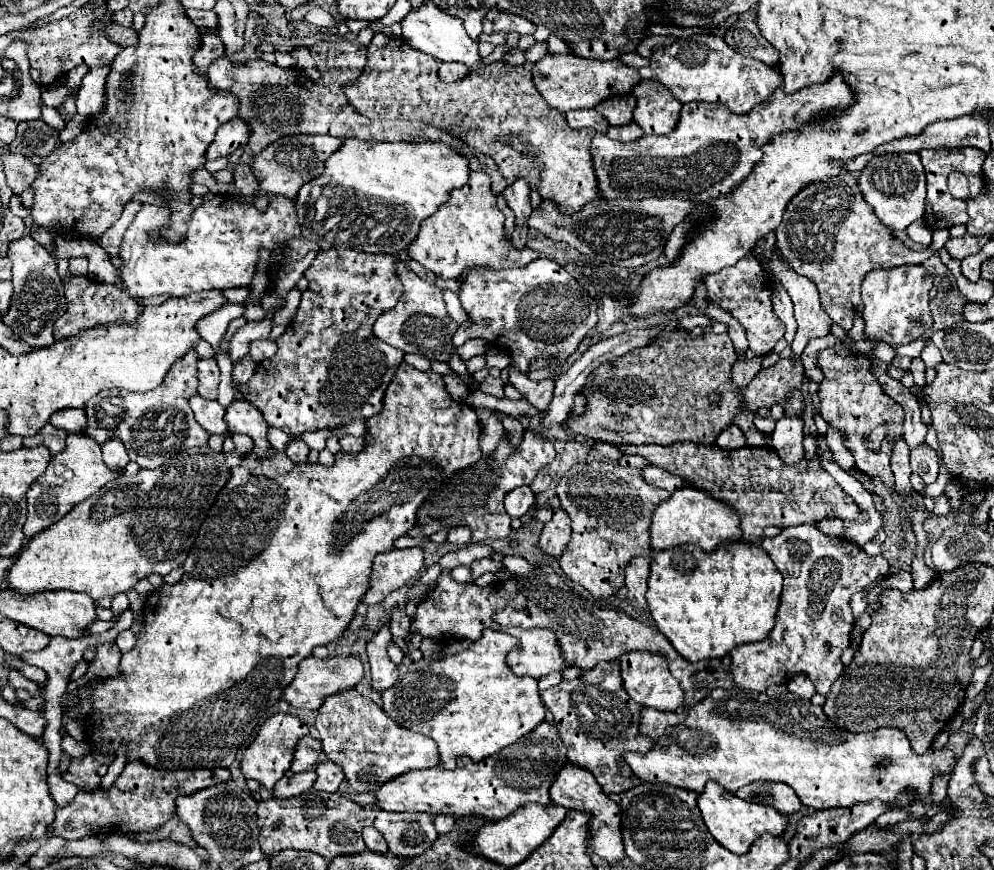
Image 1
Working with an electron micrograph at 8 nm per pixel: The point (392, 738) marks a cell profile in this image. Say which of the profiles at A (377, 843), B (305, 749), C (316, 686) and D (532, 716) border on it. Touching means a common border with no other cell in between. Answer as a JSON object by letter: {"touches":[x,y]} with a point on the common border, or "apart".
{"A":"apart","B":{"touches":[321,749]},"C":{"touches":[334,693]},"D":{"touches":[412,730]}}

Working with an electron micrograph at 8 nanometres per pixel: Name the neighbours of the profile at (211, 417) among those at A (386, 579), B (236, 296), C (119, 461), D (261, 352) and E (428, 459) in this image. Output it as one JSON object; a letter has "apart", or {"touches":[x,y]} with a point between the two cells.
{"A":"apart","B":"apart","C":"apart","D":"apart","E":{"touches":[225,420]}}

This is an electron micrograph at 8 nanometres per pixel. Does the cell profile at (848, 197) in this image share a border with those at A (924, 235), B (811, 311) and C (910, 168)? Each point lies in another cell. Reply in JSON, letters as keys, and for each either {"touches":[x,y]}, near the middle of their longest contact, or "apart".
{"A":{"touches":[931,237]},"B":{"touches":[810,280]},"C":{"touches":[871,206]}}

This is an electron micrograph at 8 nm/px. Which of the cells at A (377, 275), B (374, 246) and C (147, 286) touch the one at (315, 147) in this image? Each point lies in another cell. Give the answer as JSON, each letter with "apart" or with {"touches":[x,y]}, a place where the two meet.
{"A":"apart","B":{"touches":[323,170]},"C":{"touches":[283,195]}}

